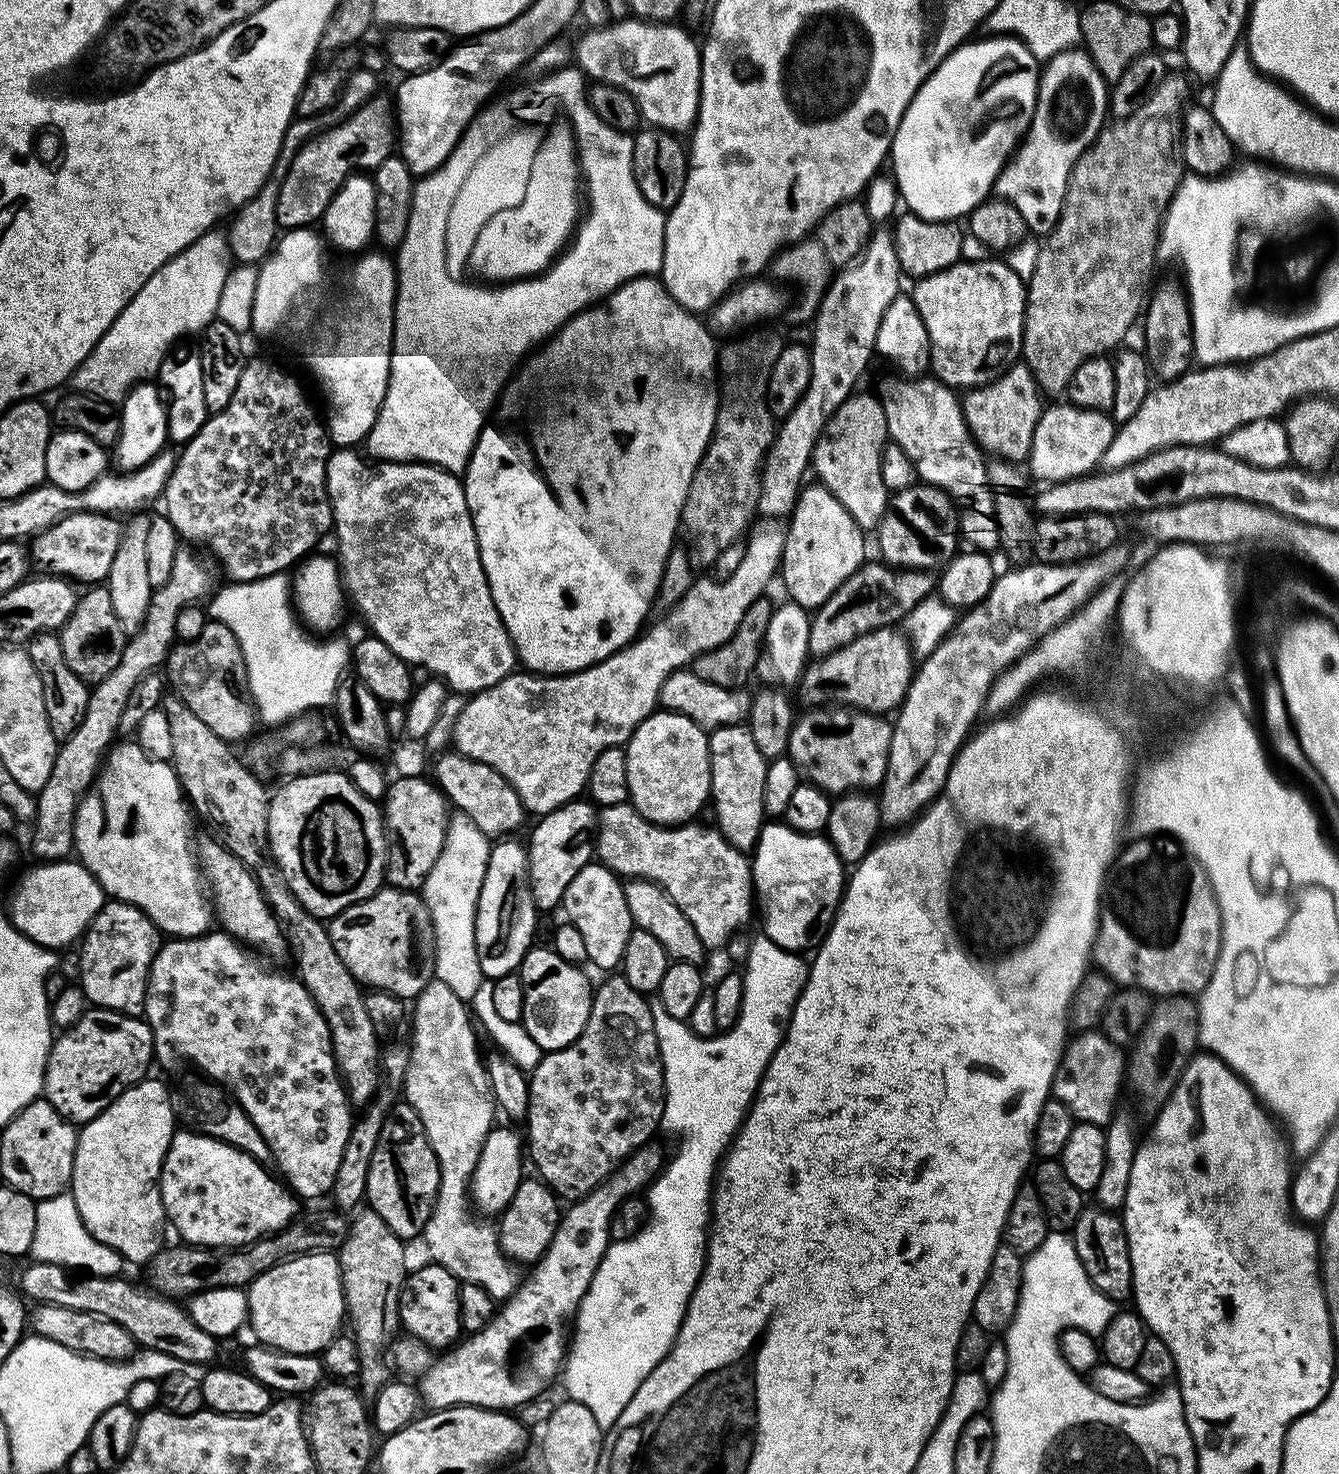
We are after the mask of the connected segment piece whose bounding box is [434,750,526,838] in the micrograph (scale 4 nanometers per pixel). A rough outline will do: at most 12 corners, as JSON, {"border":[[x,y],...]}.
{"border":[[449,750],[434,780],[489,838],[524,824],[506,777]]}

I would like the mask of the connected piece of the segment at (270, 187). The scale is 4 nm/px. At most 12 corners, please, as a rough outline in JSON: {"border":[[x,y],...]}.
{"border":[[317,121],[288,125],[268,181],[226,228],[233,257],[259,265],[278,239],[278,190]]}

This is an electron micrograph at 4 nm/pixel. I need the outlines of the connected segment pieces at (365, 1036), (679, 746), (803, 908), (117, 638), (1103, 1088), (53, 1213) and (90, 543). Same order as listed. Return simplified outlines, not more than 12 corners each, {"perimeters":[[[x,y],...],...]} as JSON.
{"perimeters":[[[301,906],[303,983],[328,1019],[349,1101],[371,1105],[382,1040],[329,925]],[[657,710],[626,745],[630,802],[687,825],[712,795],[709,733]],[[765,823],[752,856],[763,933],[815,949],[844,870],[827,837]],[[107,586],[59,629],[64,658],[95,682],[118,666],[126,625]],[[1103,1031],[1067,1041],[1051,1095],[1077,1121],[1118,1111],[1125,1049]],[[73,1193],[36,1205],[37,1263],[117,1277],[120,1253],[85,1226]],[[70,512],[35,533],[33,556],[51,575],[100,582],[122,524]]]}

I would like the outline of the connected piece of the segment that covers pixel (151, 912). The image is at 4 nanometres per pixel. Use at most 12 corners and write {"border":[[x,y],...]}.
{"border":[[113,743],[74,848],[109,893],[209,931],[181,777]]}

